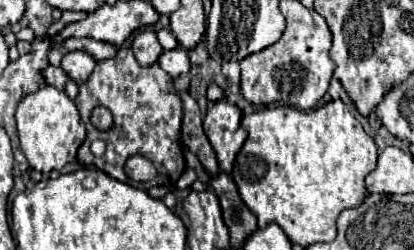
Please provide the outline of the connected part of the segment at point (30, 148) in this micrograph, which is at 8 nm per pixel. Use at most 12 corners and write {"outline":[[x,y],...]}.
{"outline":[[54,86],[16,108],[20,148],[42,174],[74,162],[86,138]]}

